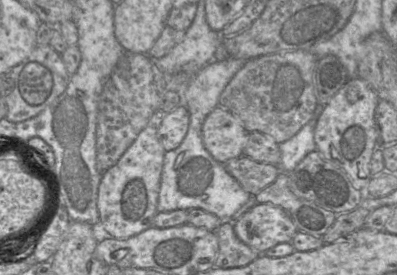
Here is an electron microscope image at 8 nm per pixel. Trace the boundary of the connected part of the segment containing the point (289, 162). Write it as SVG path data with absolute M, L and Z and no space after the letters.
M317 104L313 117L290 139L279 143L280 172L290 172L310 152L316 149L314 129L325 105Z

